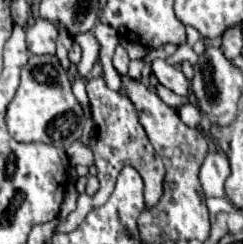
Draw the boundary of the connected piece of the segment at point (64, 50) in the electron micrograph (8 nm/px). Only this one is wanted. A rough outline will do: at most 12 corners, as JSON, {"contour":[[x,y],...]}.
{"contour":[[66,32],[58,34],[56,56],[70,82],[70,60],[68,50],[72,46],[72,38]]}

